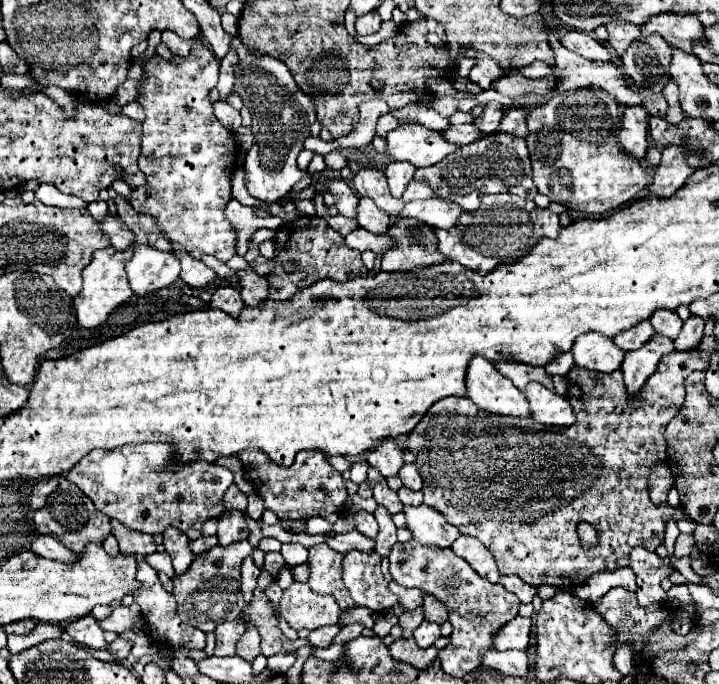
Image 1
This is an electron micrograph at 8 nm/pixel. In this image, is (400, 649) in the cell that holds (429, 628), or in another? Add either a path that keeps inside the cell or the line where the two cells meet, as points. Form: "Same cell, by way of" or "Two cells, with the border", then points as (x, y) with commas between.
Two cells, with the border (414, 638), (419, 648), (427, 649), (429, 648), (429, 646), (435, 645)

